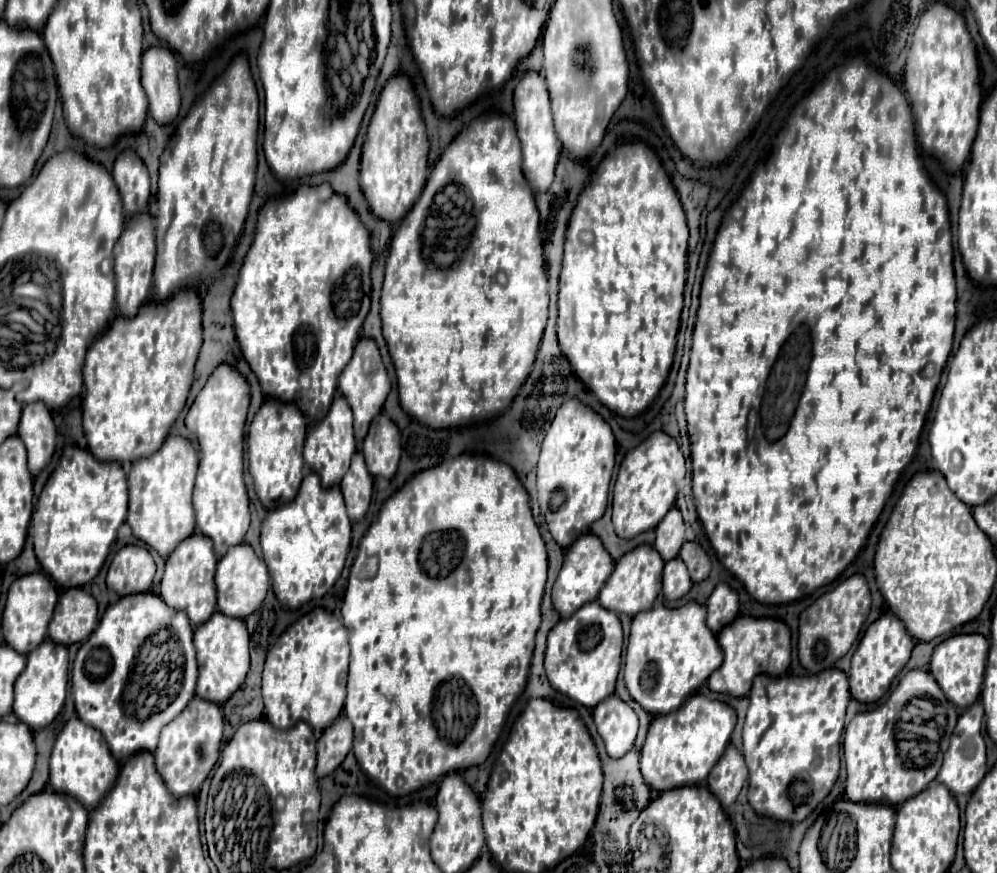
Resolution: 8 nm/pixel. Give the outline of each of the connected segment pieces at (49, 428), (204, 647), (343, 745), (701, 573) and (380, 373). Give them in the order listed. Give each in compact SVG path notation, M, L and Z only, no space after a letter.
M28 403L22 409L18 437L28 451L28 469L36 477L56 451L56 427L44 403Z
M216 611L208 623L202 623L194 631L194 647L198 657L198 687L196 695L200 699L212 701L216 705L224 705L242 685L248 667L250 667L250 639L242 619L232 619Z
M340 715L320 737L318 741L318 765L316 775L318 779L330 775L348 755L352 749L352 725L344 715Z
M684 543L682 551L680 551L680 559L684 561L690 577L694 583L700 583L708 577L710 573L710 559L706 555L706 551L696 545L696 543Z
M360 339L356 345L356 351L348 363L348 367L344 369L344 375L340 375L340 383L338 383L340 393L346 397L352 413L354 413L354 433L356 433L356 441L362 443L368 427L372 423L372 419L382 411L384 401L390 393L390 379L386 373L386 367L382 363L378 345L374 339Z

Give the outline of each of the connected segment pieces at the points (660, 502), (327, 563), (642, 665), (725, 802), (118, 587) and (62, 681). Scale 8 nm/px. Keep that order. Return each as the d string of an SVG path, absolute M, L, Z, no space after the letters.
M658 431L650 435L644 443L636 449L628 451L614 485L614 499L612 499L612 525L618 537L634 539L638 533L656 529L664 515L674 507L678 483L684 479L684 455L676 441Z
M312 471L304 477L292 503L268 511L262 523L262 551L272 577L272 587L282 605L296 611L312 599L324 597L340 577L350 549L350 519L338 487L324 491Z
M688 603L674 611L666 607L656 607L632 619L630 643L628 643L628 653L624 661L624 681L630 697L650 715L666 715L676 711L690 695L698 691L702 683L706 683L706 679L712 675L712 671L716 671L716 667L720 667L720 663L722 663L720 645L716 643L716 637L712 635L712 631L708 631L708 625L704 619L704 607L700 607L698 603Z
M728 745L724 755L718 759L718 763L708 775L708 789L720 799L722 807L726 809L736 801L746 779L748 767L744 755L734 745Z
M128 545L120 549L108 569L108 589L118 597L148 593L152 579L156 573L156 565L152 555L146 549Z
M44 641L36 651L28 655L26 669L14 685L14 715L26 723L32 731L48 727L60 713L68 689L68 649L52 641Z

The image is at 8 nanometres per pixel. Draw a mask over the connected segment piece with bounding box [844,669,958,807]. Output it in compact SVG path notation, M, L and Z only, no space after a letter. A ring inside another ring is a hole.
M914 669L902 677L894 693L888 697L884 705L874 711L858 713L844 733L844 761L846 761L846 799L854 803L880 803L880 805L900 805L906 799L924 791L938 775L942 755L948 749L948 739L956 725L958 711L952 703L946 701L942 689L934 681L934 677L926 671ZM914 699L934 701L944 709L946 725L942 731L926 731L924 735L914 735L902 731L900 711Z

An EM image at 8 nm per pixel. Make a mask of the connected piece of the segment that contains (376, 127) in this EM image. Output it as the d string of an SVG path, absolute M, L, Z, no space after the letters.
M394 75L380 93L362 147L360 187L370 211L388 223L398 223L418 201L428 179L428 137L418 99L404 75Z

